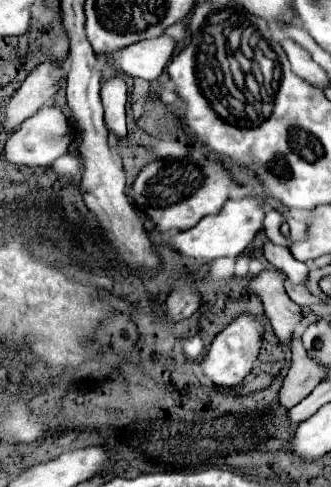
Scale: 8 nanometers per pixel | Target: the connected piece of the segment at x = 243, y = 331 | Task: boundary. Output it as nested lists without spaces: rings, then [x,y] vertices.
[[[241,314],[223,332],[219,332],[215,336],[207,356],[199,364],[201,374],[209,376],[209,382],[213,386],[219,386],[219,388],[237,386],[251,372],[251,368],[253,368],[253,364],[257,360],[259,348],[261,348],[261,338],[263,338],[263,328],[257,322],[257,318],[249,316],[249,314]]]

